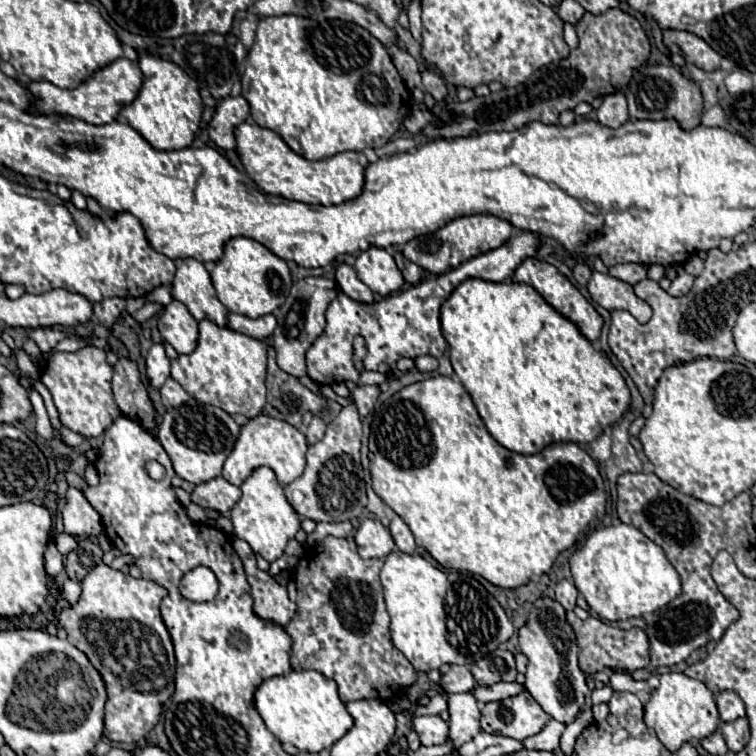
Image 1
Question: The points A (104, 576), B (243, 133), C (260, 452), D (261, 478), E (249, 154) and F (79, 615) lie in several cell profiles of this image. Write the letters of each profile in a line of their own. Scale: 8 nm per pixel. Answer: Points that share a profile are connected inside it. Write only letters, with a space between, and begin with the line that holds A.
A F
B E
C
D

